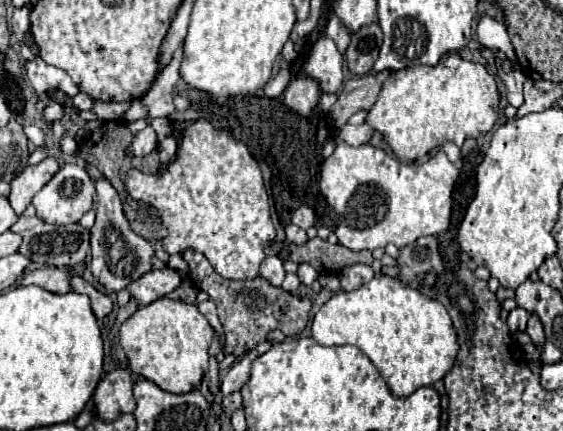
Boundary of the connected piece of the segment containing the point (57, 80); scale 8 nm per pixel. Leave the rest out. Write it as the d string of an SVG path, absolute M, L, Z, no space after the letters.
M35 58L33 62L27 62L25 68L27 68L27 78L37 92L63 90L71 98L79 92L77 84L67 76L67 72L45 64L41 58Z

